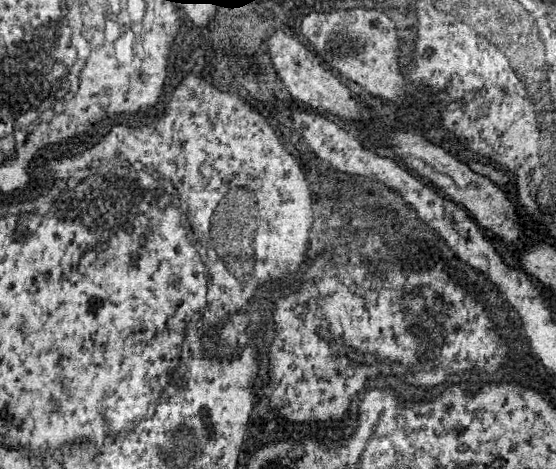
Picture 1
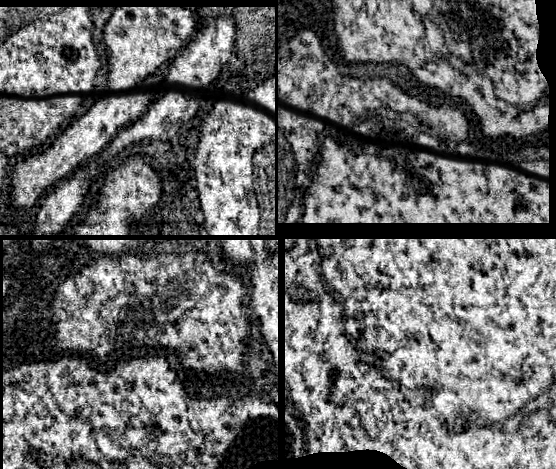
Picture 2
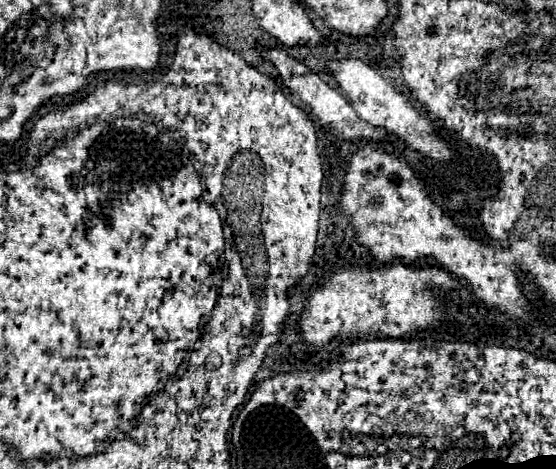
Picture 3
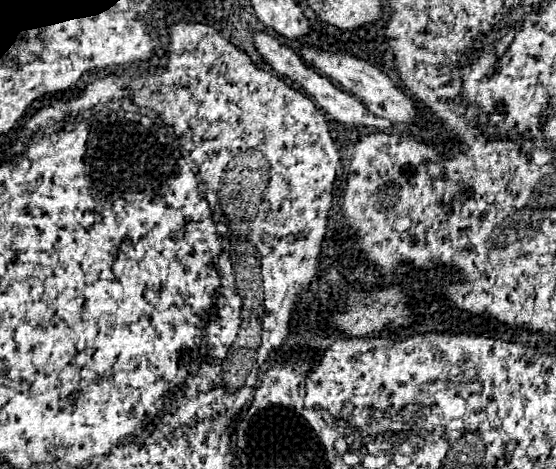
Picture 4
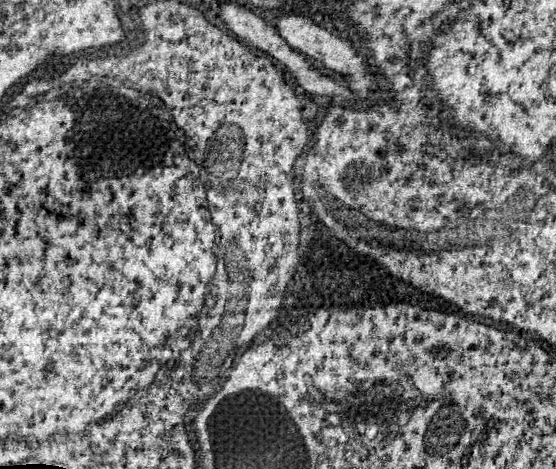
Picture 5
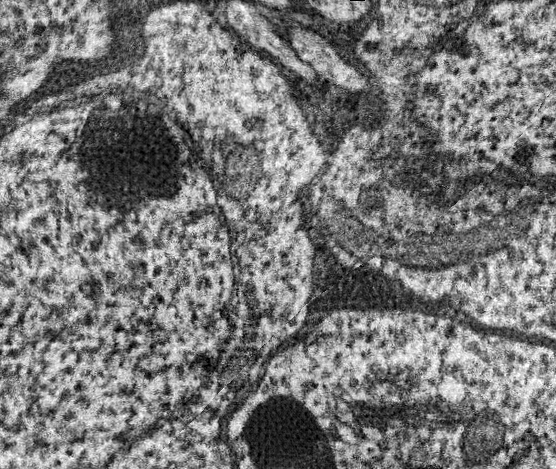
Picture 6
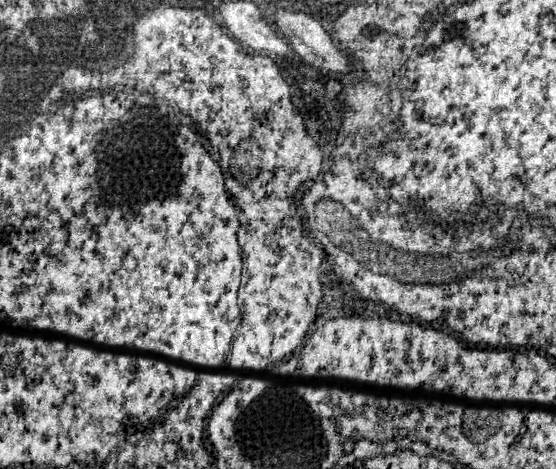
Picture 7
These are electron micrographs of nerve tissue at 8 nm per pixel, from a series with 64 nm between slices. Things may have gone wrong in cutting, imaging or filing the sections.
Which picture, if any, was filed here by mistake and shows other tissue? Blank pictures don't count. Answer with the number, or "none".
none

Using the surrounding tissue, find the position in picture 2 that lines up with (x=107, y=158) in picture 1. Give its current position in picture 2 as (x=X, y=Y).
(x=393, y=117)

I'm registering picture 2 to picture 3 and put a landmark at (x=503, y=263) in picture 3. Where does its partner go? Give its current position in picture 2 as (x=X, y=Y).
(x=21, y=268)

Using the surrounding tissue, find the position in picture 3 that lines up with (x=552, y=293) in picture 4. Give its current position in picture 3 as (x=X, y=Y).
(x=549, y=304)

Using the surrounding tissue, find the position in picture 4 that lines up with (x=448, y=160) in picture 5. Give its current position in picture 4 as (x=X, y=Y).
(x=467, y=169)

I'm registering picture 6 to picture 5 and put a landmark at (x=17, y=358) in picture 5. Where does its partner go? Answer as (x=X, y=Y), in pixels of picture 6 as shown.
(x=31, y=389)

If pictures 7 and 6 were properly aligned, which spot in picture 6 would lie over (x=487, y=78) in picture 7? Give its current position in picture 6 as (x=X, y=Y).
(x=479, y=84)

